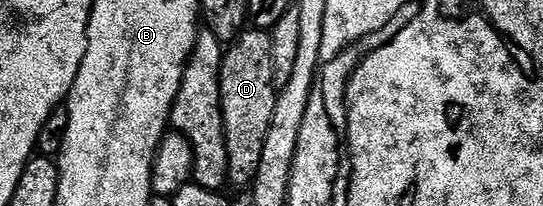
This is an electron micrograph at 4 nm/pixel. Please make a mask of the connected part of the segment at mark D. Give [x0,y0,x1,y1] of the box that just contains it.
[220,29,278,189]

